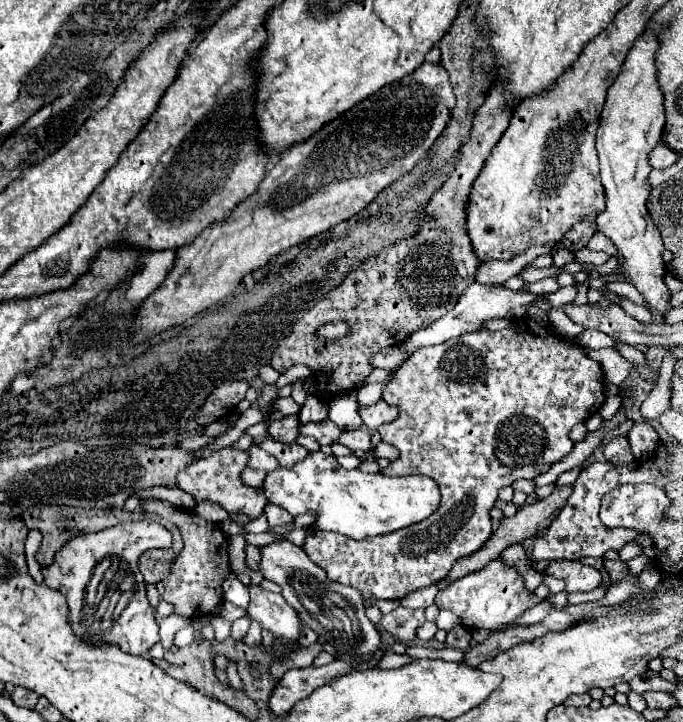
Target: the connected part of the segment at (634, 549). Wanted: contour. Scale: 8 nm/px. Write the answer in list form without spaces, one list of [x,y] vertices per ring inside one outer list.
[[[629,542],[629,544],[625,544],[625,546],[619,550],[619,558],[621,558],[623,562],[627,562],[627,560],[639,556],[641,550],[643,550],[643,548],[641,548],[637,542]]]

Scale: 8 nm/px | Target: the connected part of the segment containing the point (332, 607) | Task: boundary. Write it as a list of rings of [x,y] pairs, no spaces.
[[[289,540],[261,548],[261,556],[263,558],[259,568],[263,576],[281,586],[281,594],[287,604],[297,608],[297,612],[301,612],[301,620],[305,620],[311,630],[315,630],[327,644],[331,644],[337,654],[349,656],[351,660],[363,660],[379,648],[379,632],[367,618],[367,608],[363,604],[365,600],[357,588],[333,582],[327,572],[323,572],[323,568],[309,560],[303,548],[291,544]]]

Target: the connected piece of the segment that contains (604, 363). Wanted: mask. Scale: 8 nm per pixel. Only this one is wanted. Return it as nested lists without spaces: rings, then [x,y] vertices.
[[[583,348],[585,354],[593,360],[597,360],[605,372],[605,380],[609,384],[621,386],[623,380],[629,376],[629,372],[635,368],[635,364],[631,364],[629,360],[625,360],[617,350],[613,348],[599,348],[599,350],[587,350]]]

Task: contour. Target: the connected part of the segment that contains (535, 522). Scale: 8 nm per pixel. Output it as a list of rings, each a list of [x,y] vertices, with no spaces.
[[[571,486],[555,488],[555,490],[551,492],[551,496],[543,498],[543,500],[531,504],[531,506],[527,506],[527,504],[521,506],[513,518],[507,518],[507,520],[503,520],[503,522],[499,524],[499,528],[493,532],[493,536],[491,536],[491,538],[489,538],[477,552],[465,556],[465,558],[461,558],[461,560],[457,560],[457,562],[453,564],[453,568],[449,570],[449,574],[447,574],[441,582],[447,582],[447,584],[449,584],[449,582],[455,582],[457,578],[463,578],[465,574],[469,574],[469,572],[473,572],[473,570],[477,570],[477,568],[483,568],[483,566],[487,564],[487,560],[495,560],[495,558],[499,558],[499,554],[501,554],[507,546],[521,544],[523,540],[541,534],[541,532],[553,522],[553,516],[557,514],[557,510],[561,510],[561,506],[565,504],[565,500],[569,498],[569,492],[571,492]]]

